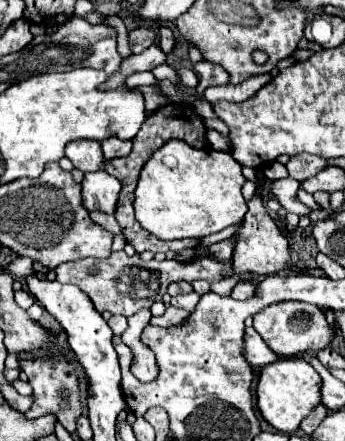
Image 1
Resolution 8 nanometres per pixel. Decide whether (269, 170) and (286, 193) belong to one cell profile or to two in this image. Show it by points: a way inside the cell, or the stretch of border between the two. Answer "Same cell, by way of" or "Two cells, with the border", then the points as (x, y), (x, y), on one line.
Two cells, with the border (267, 183), (269, 183), (271, 180), (286, 178), (288, 176)

